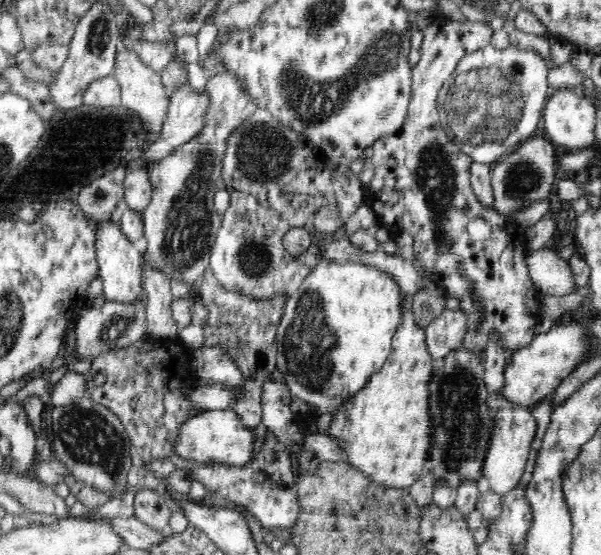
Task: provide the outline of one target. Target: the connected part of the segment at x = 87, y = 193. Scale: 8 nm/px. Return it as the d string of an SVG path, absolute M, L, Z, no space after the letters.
M118 166L81 188L77 204L85 212L86 218L97 223L111 220L118 201L122 202L126 171L124 166Z

